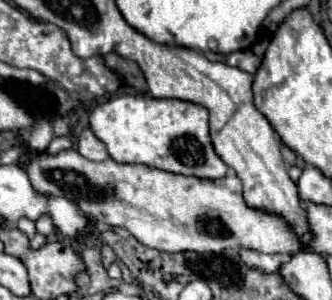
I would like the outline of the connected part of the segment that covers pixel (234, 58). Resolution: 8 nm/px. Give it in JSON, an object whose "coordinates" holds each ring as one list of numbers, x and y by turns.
{"coordinates":[[237,51,237,53,231,53,227,57,227,63,233,65,233,67,239,67,247,73,257,73,259,65,261,65,261,57,255,55,253,51]]}

